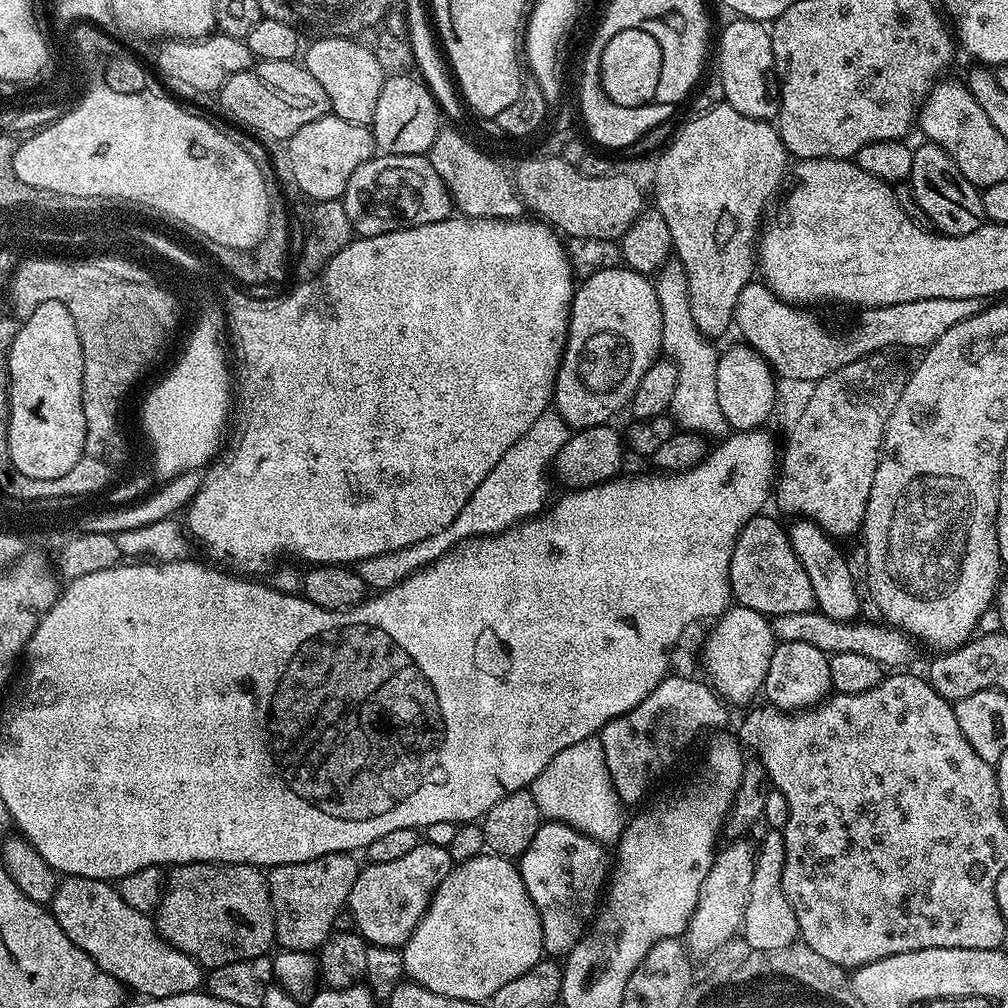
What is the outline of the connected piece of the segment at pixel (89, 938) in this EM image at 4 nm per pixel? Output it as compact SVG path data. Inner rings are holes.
M64 876L57 883L50 911L74 946L86 950L106 974L123 984L129 993L137 992L137 997L170 998L197 991L205 983L201 965L163 940L153 917L134 910L134 906L126 906L119 891L107 880Z

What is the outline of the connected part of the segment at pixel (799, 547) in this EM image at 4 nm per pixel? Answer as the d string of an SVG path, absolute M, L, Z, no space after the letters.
M796 518L787 525L788 540L792 543L794 554L802 562L802 570L806 570L806 578L810 578L810 586L814 586L816 608L826 618L855 621L860 616L858 595L855 581L850 576L845 549L839 548L837 541L828 535L822 526L813 520Z

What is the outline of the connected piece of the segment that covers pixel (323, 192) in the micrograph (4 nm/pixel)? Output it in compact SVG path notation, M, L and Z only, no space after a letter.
M331 114L302 126L298 134L287 140L286 147L290 166L294 166L292 180L312 202L341 199L350 182L350 174L373 159L377 151L371 127L346 122Z

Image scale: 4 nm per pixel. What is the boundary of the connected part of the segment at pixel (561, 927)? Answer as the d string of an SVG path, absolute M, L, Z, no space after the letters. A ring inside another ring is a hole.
M556 820L541 823L534 842L518 857L520 877L540 915L545 953L563 958L588 931L610 879L610 852L605 845Z

